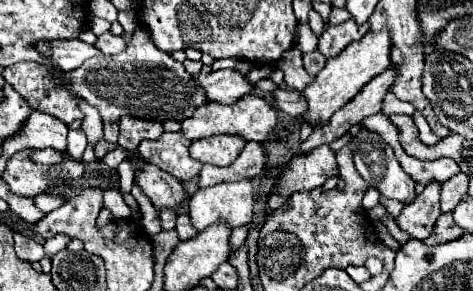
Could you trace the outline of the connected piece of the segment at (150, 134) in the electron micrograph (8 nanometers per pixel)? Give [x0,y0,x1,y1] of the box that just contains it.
[119,117,163,151]

